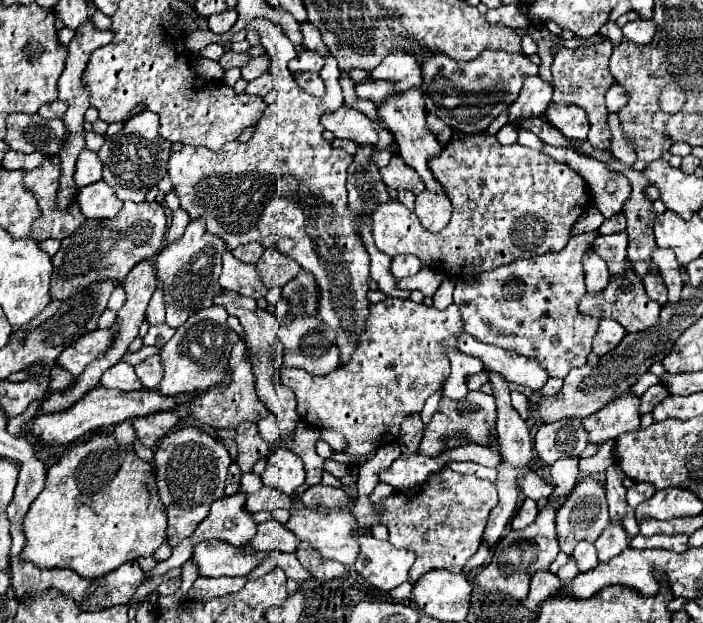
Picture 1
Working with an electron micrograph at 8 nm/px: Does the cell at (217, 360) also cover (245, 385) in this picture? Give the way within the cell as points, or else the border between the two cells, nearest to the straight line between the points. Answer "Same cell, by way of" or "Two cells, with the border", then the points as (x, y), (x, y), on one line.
Two cells, with the border (209, 390), (216, 386), (225, 386), (226, 388), (229, 386), (232, 379), (232, 371), (228, 368), (228, 360), (230, 359), (233, 347), (238, 342)

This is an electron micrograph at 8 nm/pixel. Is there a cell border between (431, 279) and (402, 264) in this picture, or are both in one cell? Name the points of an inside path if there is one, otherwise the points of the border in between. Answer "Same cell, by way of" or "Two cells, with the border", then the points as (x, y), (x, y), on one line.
Two cells, with the border (397, 280), (401, 280), (416, 275), (424, 266)

